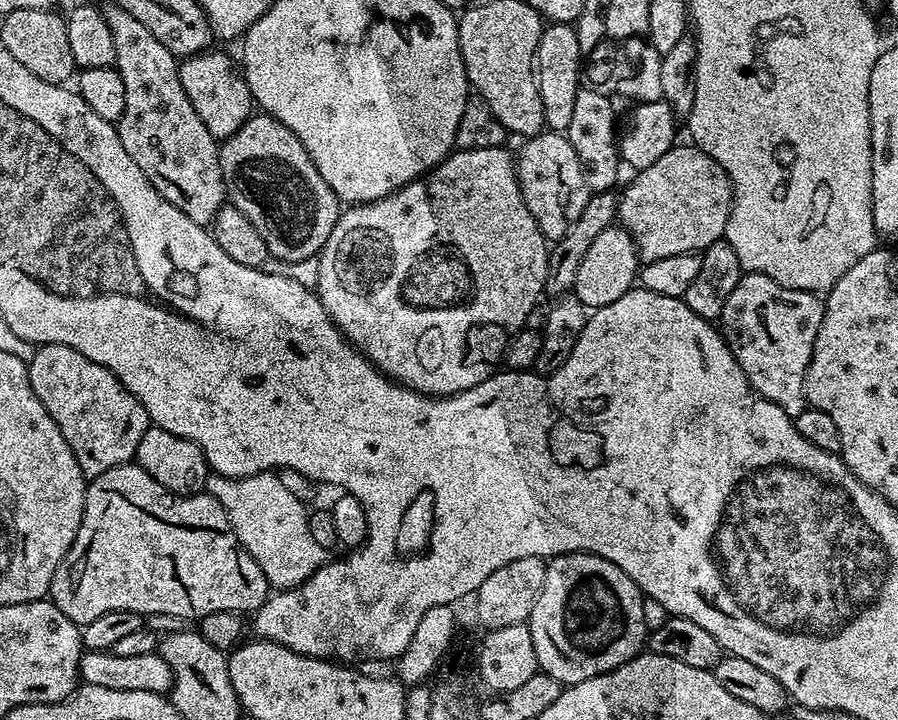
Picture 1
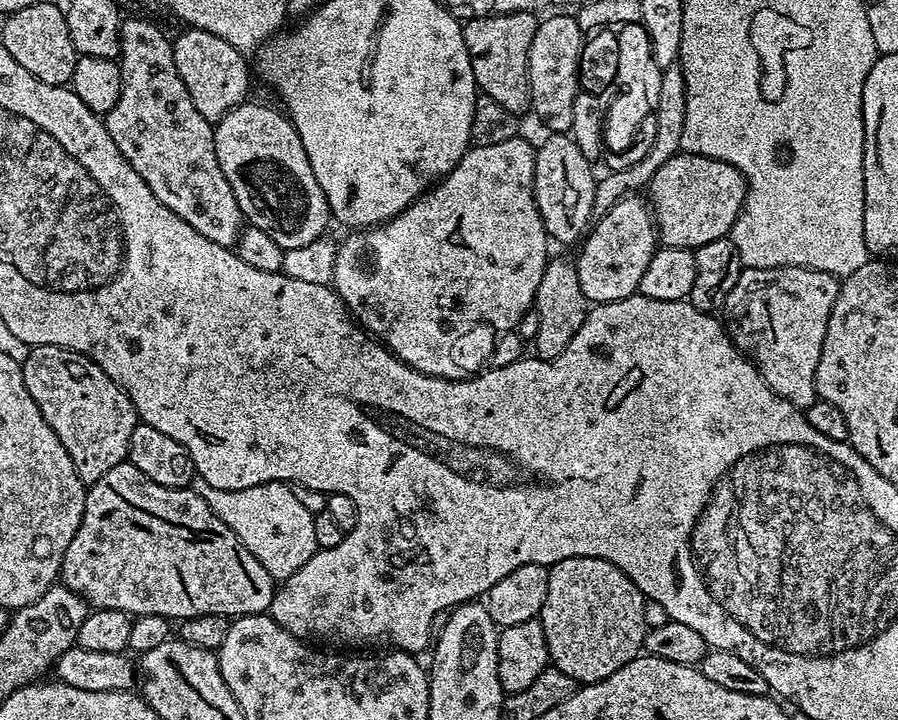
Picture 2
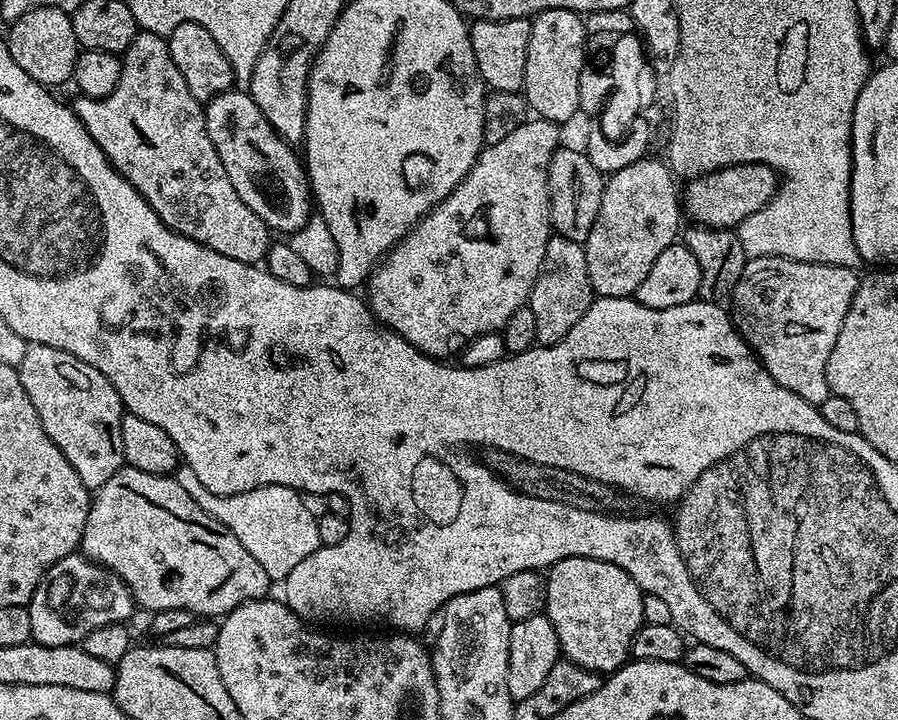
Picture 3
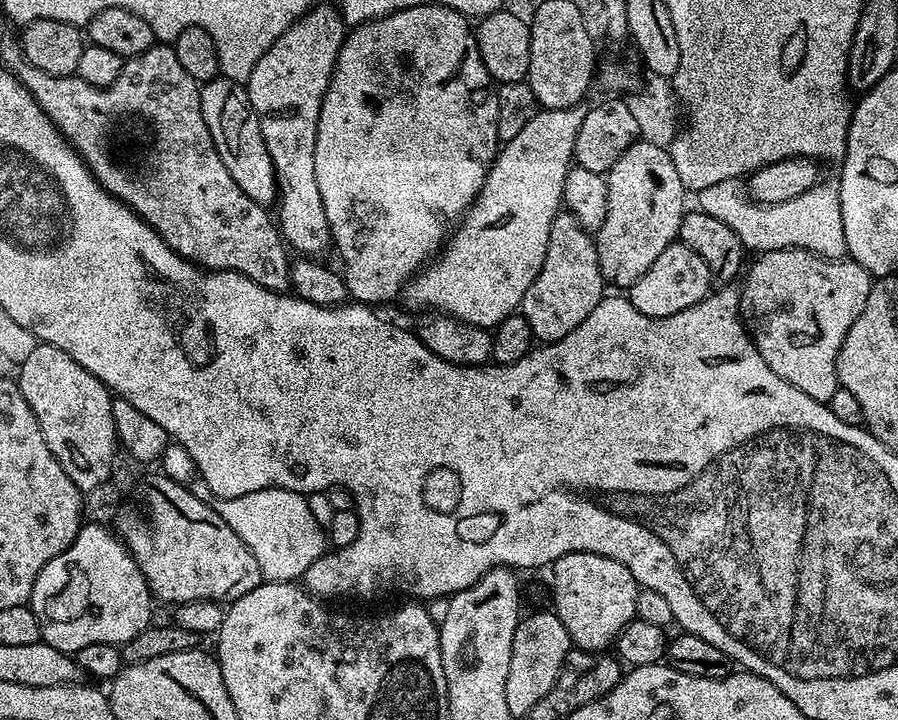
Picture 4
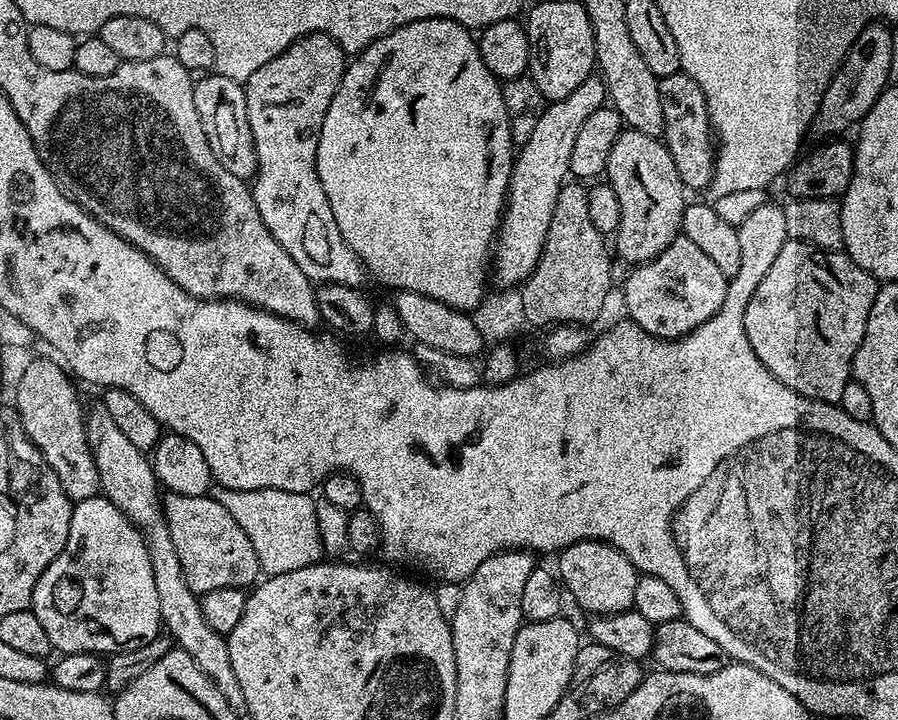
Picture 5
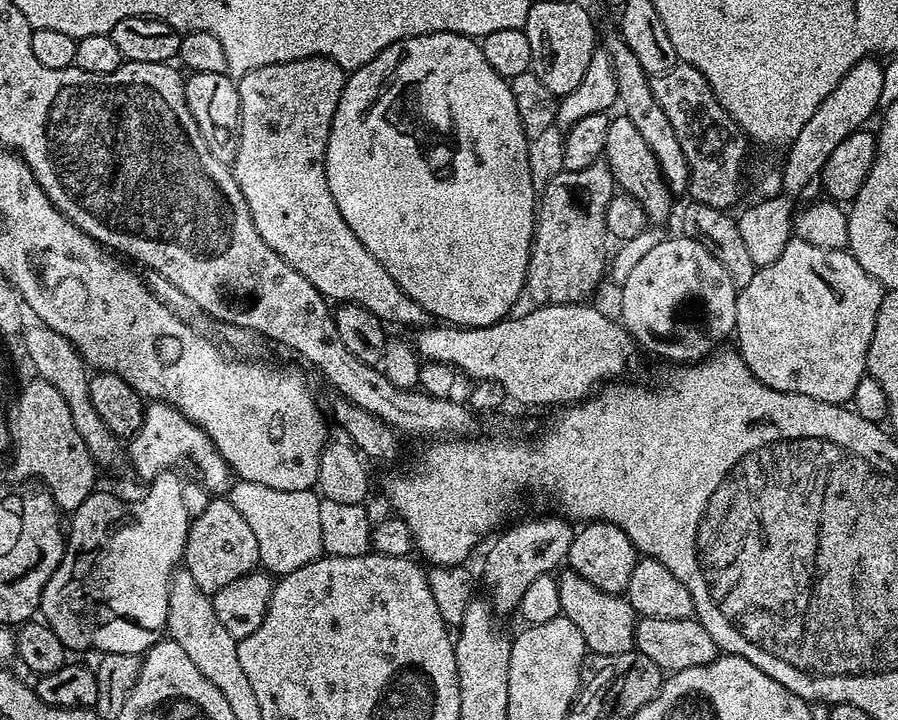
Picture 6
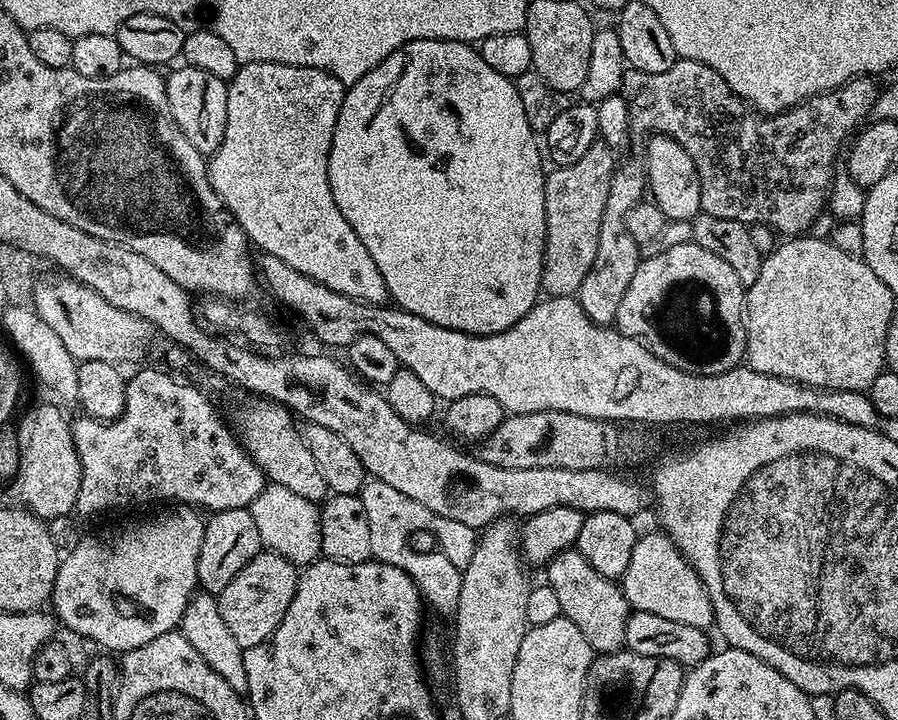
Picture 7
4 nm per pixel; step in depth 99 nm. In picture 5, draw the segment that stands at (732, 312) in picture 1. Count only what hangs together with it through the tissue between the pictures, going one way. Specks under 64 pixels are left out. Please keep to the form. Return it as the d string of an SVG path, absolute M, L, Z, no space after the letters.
M789 238L782 246L782 250L778 250L778 258L774 258L774 262L770 262L770 270L766 273L766 278L762 278L762 282L758 282L758 290L754 290L754 294L746 306L746 314L744 315L746 338L750 338L750 346L754 350L754 354L758 354L762 366L766 366L766 370L770 370L770 374L774 374L774 378L778 378L778 382L782 382L782 386L790 386L790 390L794 390L811 400L821 400L823 404L839 405L842 390L845 389L852 375L852 359L858 346L864 341L866 322L870 318L870 310L874 306L877 287L876 277L866 270L862 270L843 251L825 250L817 248L814 244L805 244L802 240Z

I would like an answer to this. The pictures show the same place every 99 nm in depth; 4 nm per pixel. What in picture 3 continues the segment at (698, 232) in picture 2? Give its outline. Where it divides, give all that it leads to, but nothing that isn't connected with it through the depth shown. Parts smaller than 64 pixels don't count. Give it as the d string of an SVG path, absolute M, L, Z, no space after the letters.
M736 164L689 180L682 188L682 208L689 221L706 228L735 229L750 214L758 214L774 198L778 173L765 164Z

